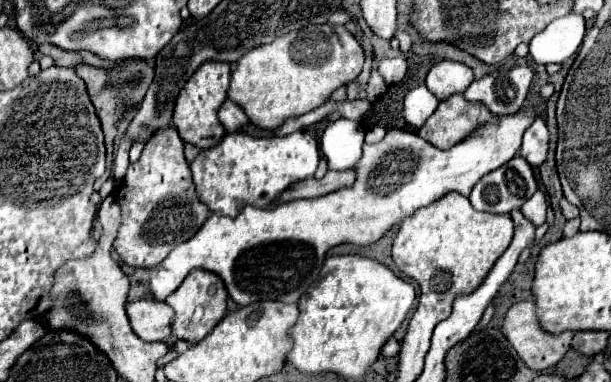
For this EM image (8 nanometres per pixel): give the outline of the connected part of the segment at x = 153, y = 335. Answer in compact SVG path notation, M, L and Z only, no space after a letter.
M142 298L126 304L126 314L130 318L132 330L146 342L152 340L166 340L172 336L172 322L174 312L168 308L168 304L154 300L154 298Z

